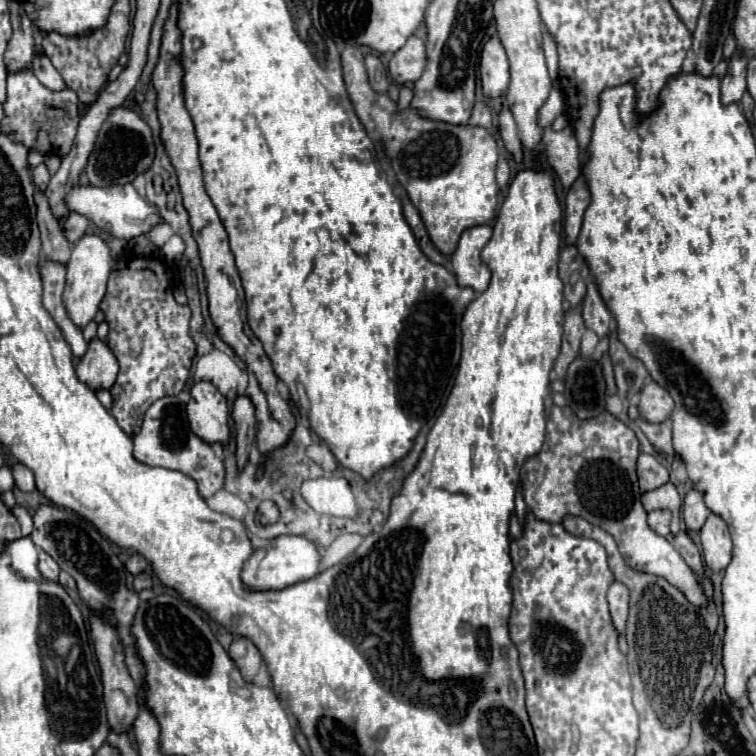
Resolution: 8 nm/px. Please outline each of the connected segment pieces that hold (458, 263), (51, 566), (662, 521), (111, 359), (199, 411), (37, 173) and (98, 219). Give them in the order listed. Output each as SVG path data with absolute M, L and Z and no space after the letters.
M477 225L465 229L451 257L457 283L461 287L475 289L475 293L483 293L491 281L491 269L481 261L481 249L489 239L491 239L489 225Z
M39 551L39 571L41 571L41 575L45 575L45 579L55 583L57 575L59 575L59 565L45 551Z
M667 509L649 513L649 525L657 527L657 531L669 531L669 521L671 521L671 511Z
M99 337L89 341L87 353L81 357L77 365L77 377L95 389L109 389L115 383L119 365L115 355L109 351L109 345Z
M199 381L191 387L187 419L191 431L207 443L225 443L229 437L227 401L217 387L213 387L213 383Z
M41 163L41 165L37 165L37 167L33 169L33 183L35 183L39 189L45 189L45 187L47 187L49 177L51 177L51 175L49 175L45 163Z
M77 185L73 187L73 191L69 191L69 195L65 195L65 205L69 211L79 213L83 217L87 217L89 221L93 221L99 229L107 231L113 237L119 239L131 239L137 235L147 233L155 223L161 221L157 207L147 203L143 197L137 195L137 191L133 189L133 185L113 185L113 187L93 187L93 185Z

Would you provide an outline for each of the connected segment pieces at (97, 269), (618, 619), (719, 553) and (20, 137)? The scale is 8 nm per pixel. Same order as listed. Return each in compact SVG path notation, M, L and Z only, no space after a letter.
M85 235L73 245L73 253L67 263L67 285L63 293L63 305L69 307L67 315L79 329L83 329L95 317L99 303L105 297L111 265L113 265L113 259L109 255L109 247L105 239L97 235Z
M615 581L607 591L607 601L615 629L623 631L629 613L629 589L621 581Z
M711 513L707 523L701 527L699 535L707 569L711 569L713 573L723 573L733 557L733 543L725 521Z
M31 71L9 75L7 77L7 103L3 105L5 117L1 121L1 133L7 133L13 141L19 141L27 145L29 149L65 157L77 133L77 123L79 123L77 103L79 99L75 91L53 93L47 87L41 87L39 79Z

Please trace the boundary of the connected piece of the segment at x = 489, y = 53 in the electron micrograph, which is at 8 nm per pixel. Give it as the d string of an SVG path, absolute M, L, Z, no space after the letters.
M493 35L481 51L479 73L483 93L489 97L499 97L509 85L509 61L497 35Z

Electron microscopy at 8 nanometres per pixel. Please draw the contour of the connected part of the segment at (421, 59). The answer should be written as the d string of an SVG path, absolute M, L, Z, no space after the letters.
M409 37L407 43L391 57L389 73L397 85L417 81L425 71L425 41Z

